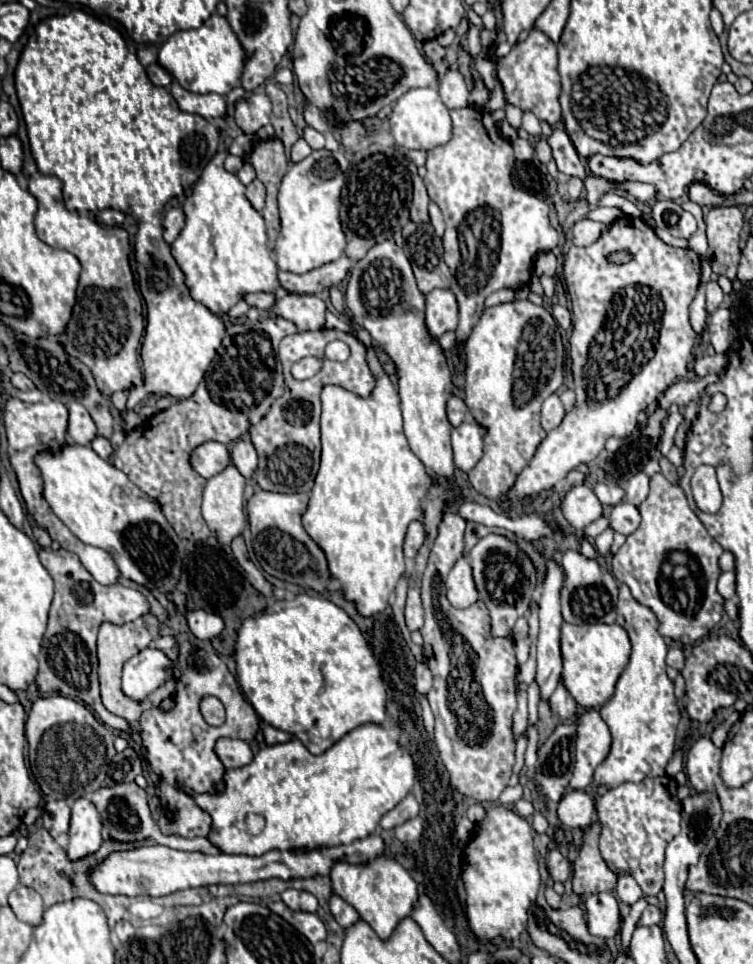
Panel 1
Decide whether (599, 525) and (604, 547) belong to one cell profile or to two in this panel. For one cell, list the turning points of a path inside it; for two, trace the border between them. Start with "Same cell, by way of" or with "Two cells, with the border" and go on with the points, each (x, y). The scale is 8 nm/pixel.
Two cells, with the border (592, 542), (598, 535), (600, 535), (600, 533), (603, 533), (606, 529), (609, 528)

